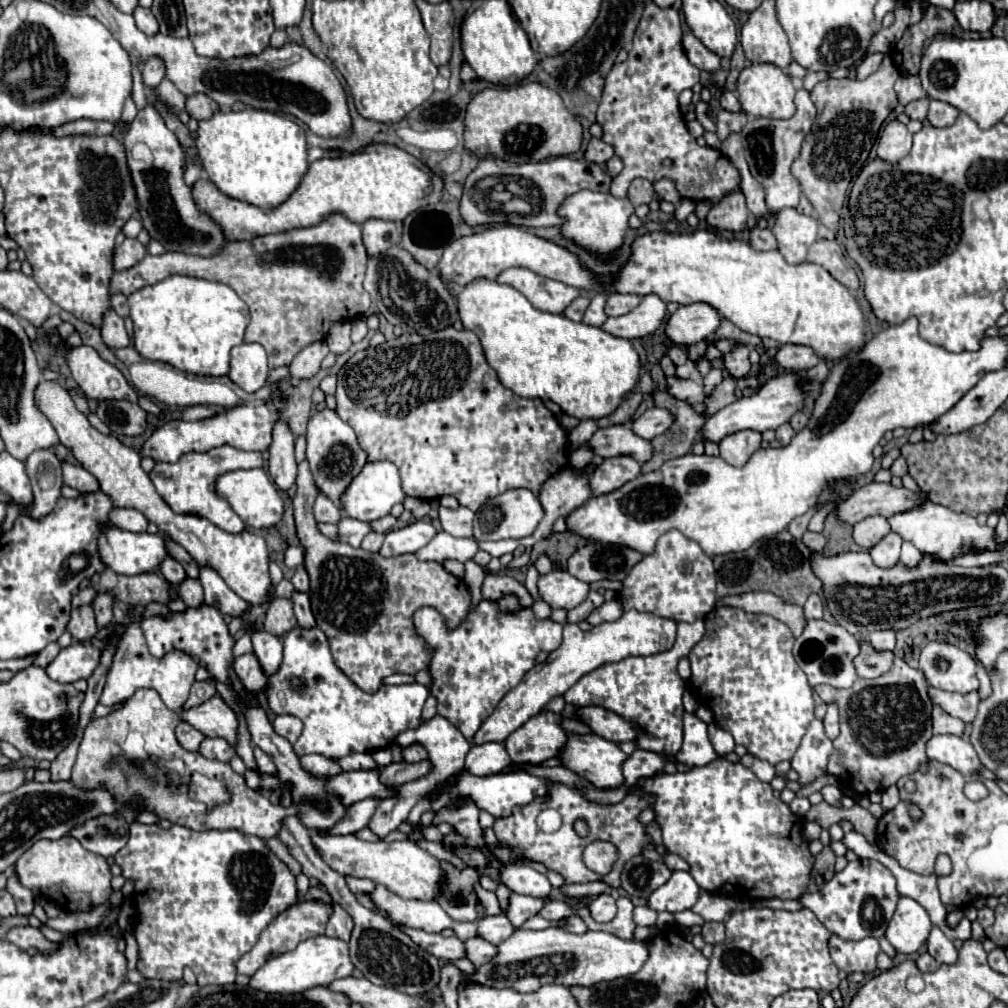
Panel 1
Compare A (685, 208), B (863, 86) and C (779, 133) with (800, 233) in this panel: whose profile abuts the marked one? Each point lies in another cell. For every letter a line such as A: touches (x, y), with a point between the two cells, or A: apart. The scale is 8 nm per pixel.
A: apart
B: touches (818, 221)
C: touches (786, 207)

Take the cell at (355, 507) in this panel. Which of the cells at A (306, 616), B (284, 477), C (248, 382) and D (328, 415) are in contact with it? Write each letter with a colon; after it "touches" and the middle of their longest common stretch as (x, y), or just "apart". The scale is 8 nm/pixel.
A: apart
B: apart
C: apart
D: touches (350, 484)

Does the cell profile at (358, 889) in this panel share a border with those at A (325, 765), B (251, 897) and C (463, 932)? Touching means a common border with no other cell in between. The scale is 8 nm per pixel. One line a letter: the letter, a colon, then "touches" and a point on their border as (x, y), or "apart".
A: apart
B: apart
C: touches (378, 905)

